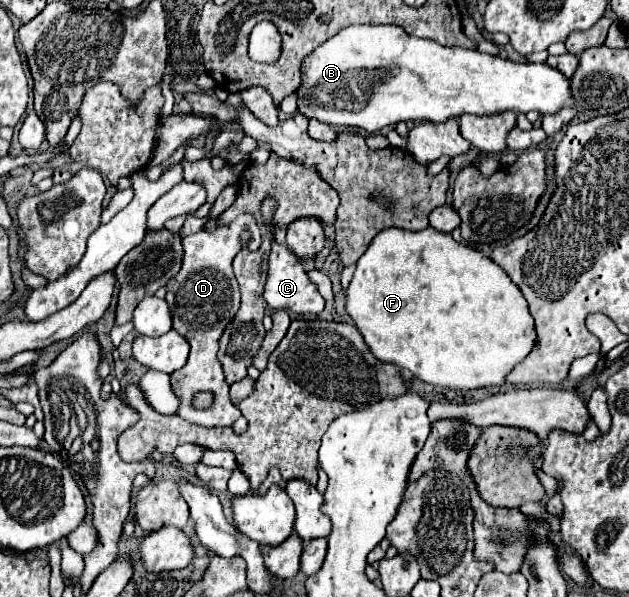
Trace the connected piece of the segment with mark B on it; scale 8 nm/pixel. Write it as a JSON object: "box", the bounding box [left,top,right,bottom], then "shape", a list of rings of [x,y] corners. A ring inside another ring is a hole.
{"box":[297,25,573,133],"shape":[[[349,25],[345,29],[341,29],[335,37],[327,39],[323,45],[319,45],[313,53],[309,53],[301,65],[303,71],[303,83],[297,89],[299,95],[299,111],[309,117],[309,119],[319,119],[323,123],[333,123],[333,125],[351,125],[351,127],[361,127],[367,133],[377,133],[389,125],[395,125],[399,121],[433,121],[433,123],[443,123],[451,117],[461,117],[465,113],[471,115],[495,115],[495,113],[503,113],[503,111],[517,111],[517,113],[529,113],[529,111],[537,111],[539,115],[553,115],[557,111],[561,111],[565,107],[565,103],[573,97],[571,95],[571,81],[565,79],[565,75],[559,69],[549,67],[547,63],[517,63],[511,59],[503,59],[499,55],[489,55],[489,53],[481,53],[481,51],[473,51],[473,49],[463,49],[463,47],[443,47],[431,39],[421,39],[421,37],[413,37],[409,33],[405,33],[401,27],[397,25]]]}

